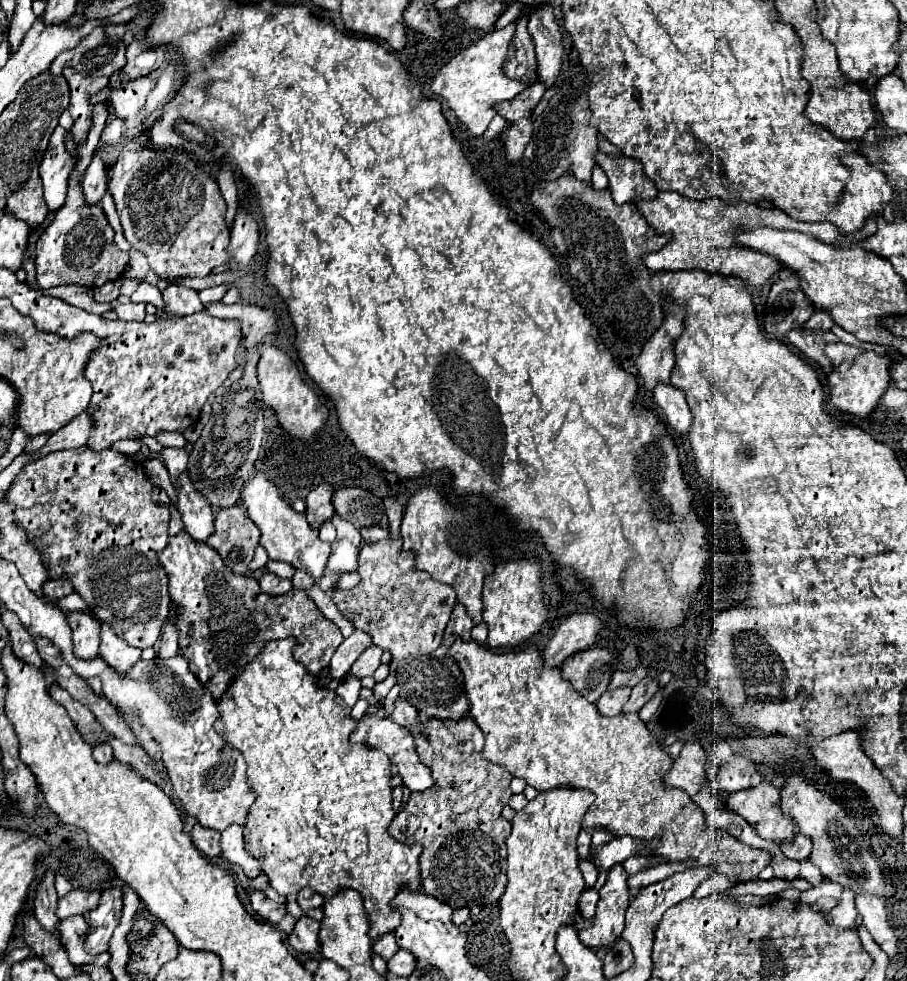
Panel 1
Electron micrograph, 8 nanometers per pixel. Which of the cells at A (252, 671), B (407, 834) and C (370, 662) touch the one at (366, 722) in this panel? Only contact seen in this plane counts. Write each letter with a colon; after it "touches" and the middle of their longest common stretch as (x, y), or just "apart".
A: touches (368, 745)
B: touches (422, 763)
C: apart

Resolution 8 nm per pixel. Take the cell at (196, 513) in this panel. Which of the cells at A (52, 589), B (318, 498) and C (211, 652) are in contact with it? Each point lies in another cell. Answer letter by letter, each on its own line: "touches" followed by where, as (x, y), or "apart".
A: apart
B: apart
C: touches (193, 537)

